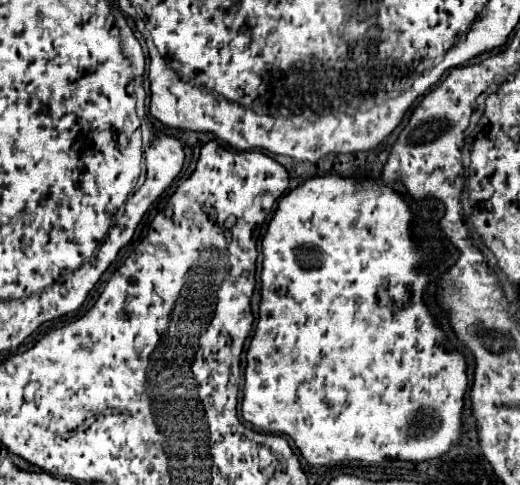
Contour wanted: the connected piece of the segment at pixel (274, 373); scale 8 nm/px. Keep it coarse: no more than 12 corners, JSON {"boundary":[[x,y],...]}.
{"boundary":[[336,174],[262,240],[242,418],[312,466],[438,458],[466,360],[414,214]]}

